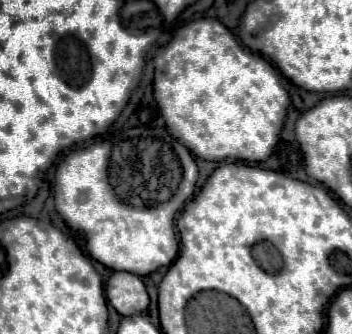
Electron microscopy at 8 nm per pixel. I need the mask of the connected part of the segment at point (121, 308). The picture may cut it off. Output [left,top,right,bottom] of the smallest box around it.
[106,271,148,317]

